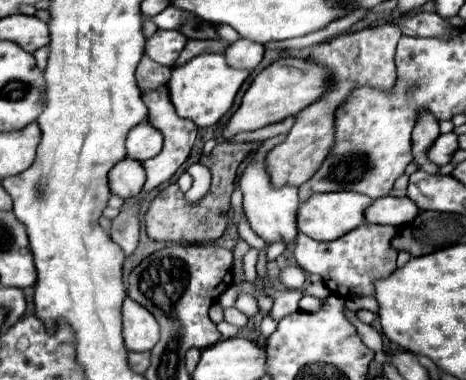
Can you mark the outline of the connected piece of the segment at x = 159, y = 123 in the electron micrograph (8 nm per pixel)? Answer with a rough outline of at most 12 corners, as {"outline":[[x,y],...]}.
{"outline":[[166,86],[142,94],[164,148],[142,162],[150,192],[186,162],[198,128],[176,116]]}

